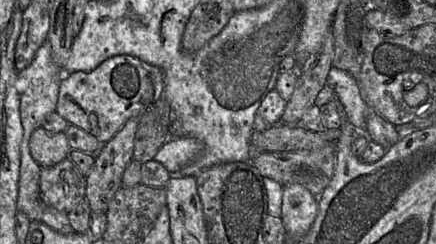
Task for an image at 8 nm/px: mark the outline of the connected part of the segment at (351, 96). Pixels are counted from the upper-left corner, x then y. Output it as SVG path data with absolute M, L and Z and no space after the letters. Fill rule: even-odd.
M332 66L326 86L333 90L342 104L346 119L360 132L364 132L368 105L362 98L356 78L349 72Z

